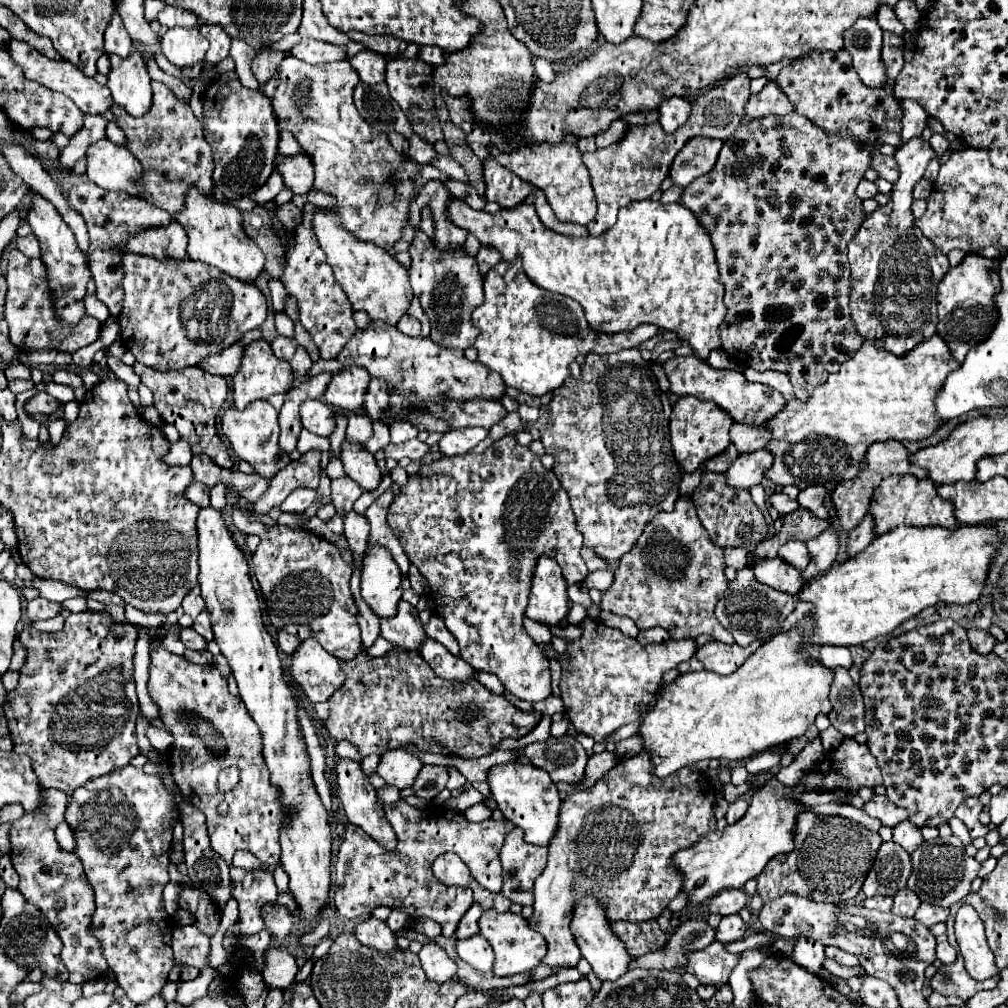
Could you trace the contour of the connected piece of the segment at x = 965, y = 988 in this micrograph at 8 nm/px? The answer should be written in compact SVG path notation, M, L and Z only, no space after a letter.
M960 955L956 957L956 961L954 961L952 965L942 965L940 971L942 971L942 973L946 973L946 971L950 973L950 983L944 983L944 981L942 981L942 973L938 973L938 975L934 975L932 981L930 981L932 989L938 991L938 993L942 993L942 995L958 995L958 997L962 997L964 1001L968 1001L968 999L970 999L976 991L980 991L980 989L994 989L994 987L998 985L998 981L1000 981L1000 975L994 975L994 977L986 979L986 981L974 981L974 979L966 973L964 961L962 961Z

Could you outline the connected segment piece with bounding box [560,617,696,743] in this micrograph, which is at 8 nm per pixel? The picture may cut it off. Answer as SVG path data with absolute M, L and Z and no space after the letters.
M586 617L580 626L582 637L568 643L566 653L560 657L560 697L576 731L586 733L598 743L606 741L618 727L640 721L642 711L636 705L650 709L662 687L662 675L676 669L678 663L690 661L696 653L696 639L692 637L686 637L684 641L670 639L662 645L640 645L636 639L606 627L602 621L592 621L590 617Z

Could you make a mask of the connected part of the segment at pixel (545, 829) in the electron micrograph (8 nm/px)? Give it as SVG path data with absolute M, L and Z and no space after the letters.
M504 763L496 765L488 773L488 783L492 789L492 799L498 803L498 809L504 813L506 819L510 819L516 827L524 829L524 841L548 847L552 837L556 835L558 815L560 815L560 795L548 773L544 769L538 769L530 763Z

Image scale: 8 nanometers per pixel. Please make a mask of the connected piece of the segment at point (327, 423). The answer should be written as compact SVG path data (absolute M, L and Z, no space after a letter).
M310 399L300 407L300 417L302 417L302 427L308 429L310 433L330 437L332 431L336 429L336 415L334 409L322 401Z

